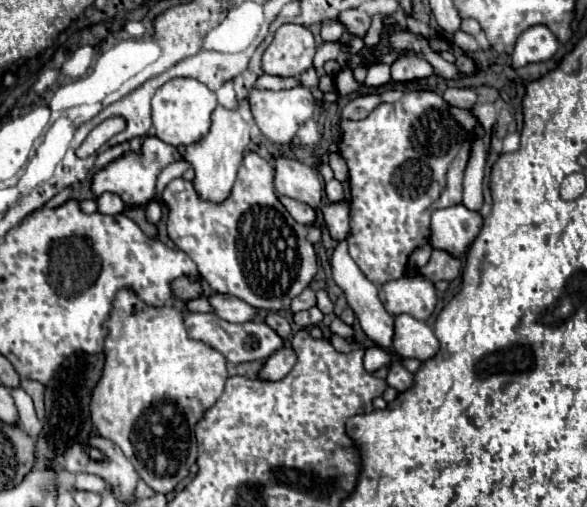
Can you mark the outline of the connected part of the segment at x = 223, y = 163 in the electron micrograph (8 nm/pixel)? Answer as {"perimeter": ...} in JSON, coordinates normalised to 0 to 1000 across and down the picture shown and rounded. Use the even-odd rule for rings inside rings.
{"perimeter":[[[416,199],[405,219],[388,219],[375,207],[365,215],[361,250],[358,250],[354,266],[344,278],[317,290],[317,302],[313,302],[317,318],[324,318],[334,337],[334,349],[327,361],[330,361],[337,389],[344,389],[348,396],[358,396],[358,400],[385,396],[385,389],[392,385],[392,373],[402,357],[402,337],[412,321],[416,294],[426,282],[429,250],[433,250],[433,231],[426,223],[422,199]]]}

